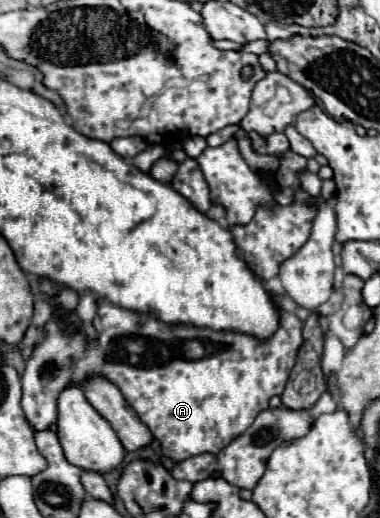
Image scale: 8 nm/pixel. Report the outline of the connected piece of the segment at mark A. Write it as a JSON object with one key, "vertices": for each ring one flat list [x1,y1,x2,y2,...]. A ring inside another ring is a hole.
{"vertices":[[99,299,97,315,93,317,93,327,97,331,97,341,83,349,83,339,87,339,81,331,81,323,61,327,65,323,65,313,57,319,51,319,45,325,43,339,31,351,31,357,25,363,25,373,21,377,23,383,23,399,21,407,25,411,27,421,37,429,47,429,57,421,57,387,67,387,69,383,83,385,87,377,103,377,117,385,125,397,125,401,137,411,141,421,151,429,155,439,161,443,161,453,179,463,187,457,199,453,217,453,227,447,235,437,239,437,261,413,267,409,269,399,273,395,281,395,287,383,287,373,295,365,297,351,303,343,301,337,301,321,295,313,281,309,281,325,277,333,269,341,257,341,243,333,231,331,213,331,199,329,193,325,169,325,151,315,129,311]]}

